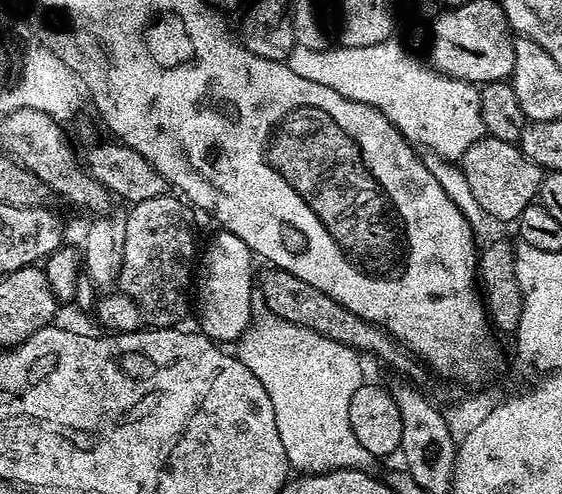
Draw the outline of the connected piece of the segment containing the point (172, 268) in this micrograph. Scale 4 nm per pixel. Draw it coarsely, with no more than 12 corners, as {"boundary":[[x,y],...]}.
{"boundary":[[178,196],[130,206],[121,292],[178,326],[197,257]]}

